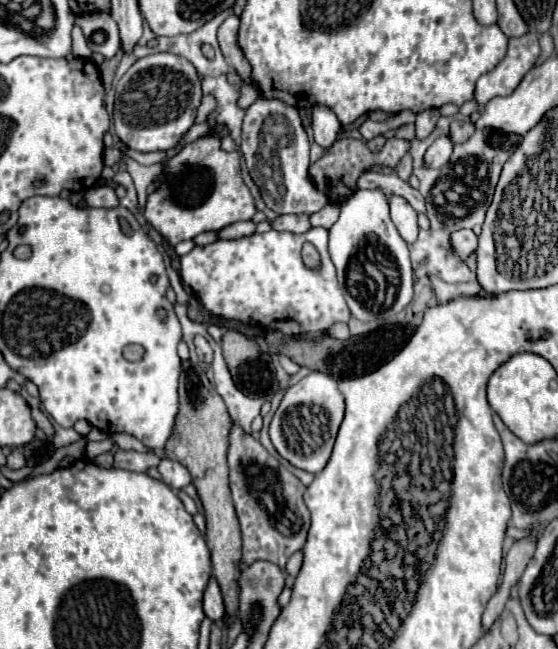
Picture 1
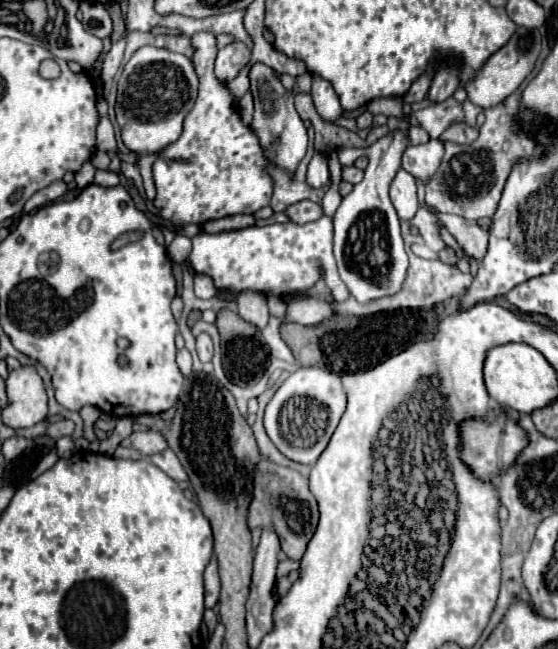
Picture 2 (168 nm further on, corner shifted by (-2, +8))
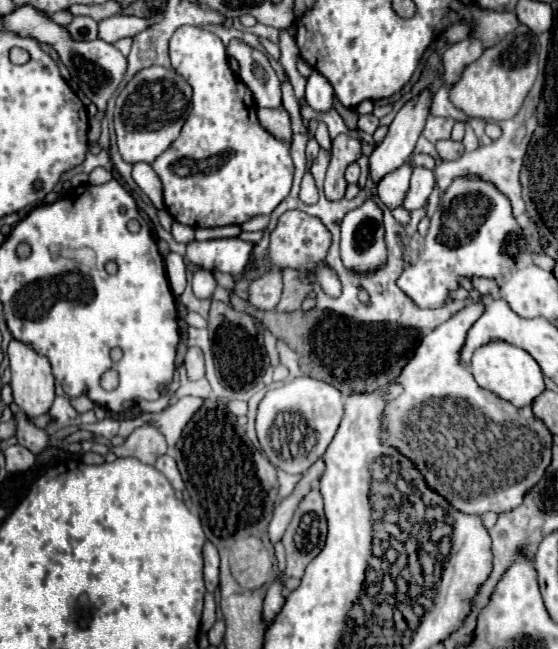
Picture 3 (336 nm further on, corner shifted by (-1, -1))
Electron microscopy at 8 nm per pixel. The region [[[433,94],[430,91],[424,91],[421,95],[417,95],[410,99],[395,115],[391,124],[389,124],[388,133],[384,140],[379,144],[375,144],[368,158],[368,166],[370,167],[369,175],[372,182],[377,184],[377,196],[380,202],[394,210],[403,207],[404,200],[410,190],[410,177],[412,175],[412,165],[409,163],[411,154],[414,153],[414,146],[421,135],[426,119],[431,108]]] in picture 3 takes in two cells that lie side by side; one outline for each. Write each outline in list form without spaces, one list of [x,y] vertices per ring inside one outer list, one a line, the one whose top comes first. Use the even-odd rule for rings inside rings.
[[[424,91],[421,95],[417,95],[410,99],[395,115],[391,124],[389,124],[388,133],[384,140],[379,144],[375,144],[368,158],[368,166],[370,167],[369,175],[374,184],[379,184],[384,176],[394,172],[402,166],[409,163],[411,154],[414,153],[414,146],[421,135],[426,119],[431,108],[433,94],[430,91]]]
[[[411,163],[402,164],[398,170],[390,172],[380,180],[377,185],[377,196],[380,202],[394,210],[395,208],[403,207],[404,200],[410,190],[410,177],[412,175]]]

